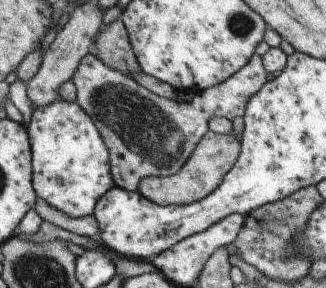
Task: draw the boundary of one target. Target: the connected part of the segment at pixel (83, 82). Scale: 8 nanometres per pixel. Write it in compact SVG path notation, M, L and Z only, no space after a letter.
M91 52L82 59L82 65L78 67L78 71L71 81L77 88L77 101L99 126L100 133L103 134L104 141L107 142L108 149L110 149L116 186L126 190L139 191L139 186L148 177L173 175L179 173L184 165L187 165L203 138L209 133L209 122L212 117L223 116L230 121L240 117L245 118L252 97L255 97L268 84L266 73L268 71L264 66L264 59L256 53L250 63L234 77L230 77L228 81L224 81L218 87L194 93L193 100L186 102L181 101L178 97L164 99L164 97L148 91L140 83L134 81L130 75L114 69Z

